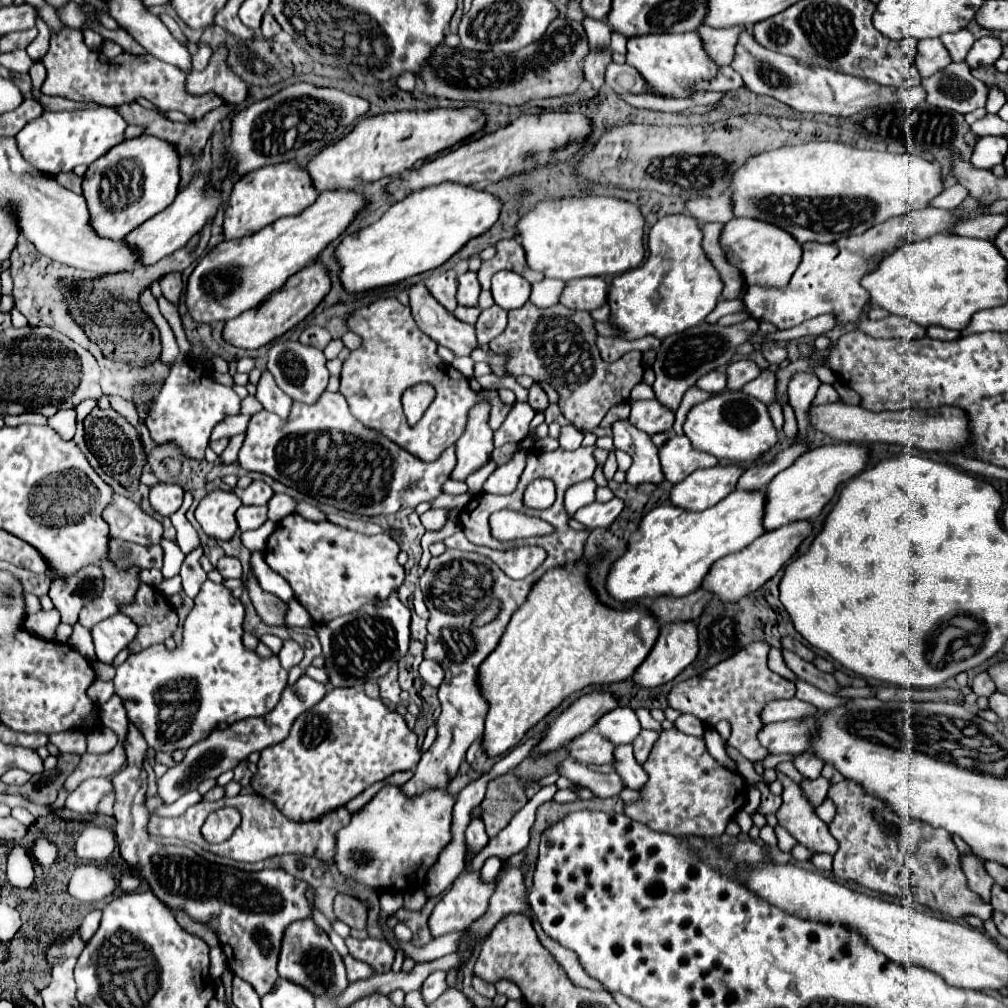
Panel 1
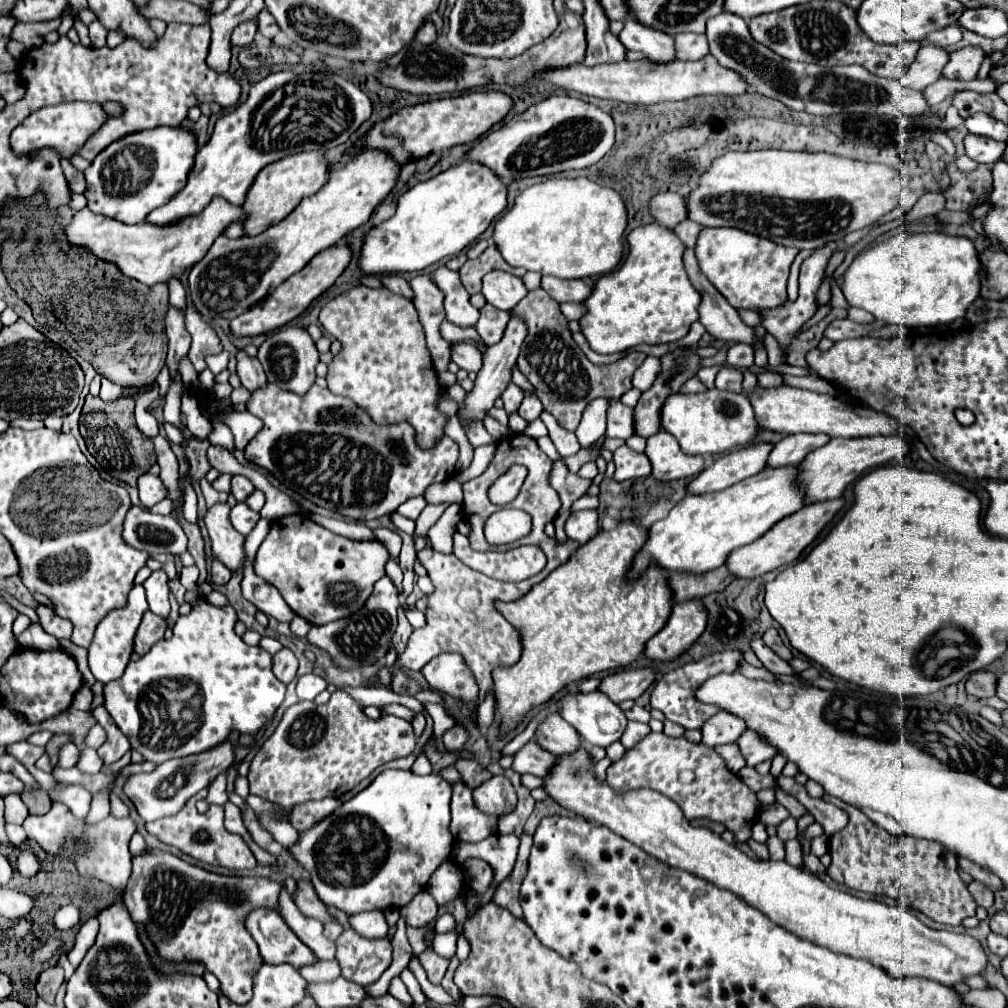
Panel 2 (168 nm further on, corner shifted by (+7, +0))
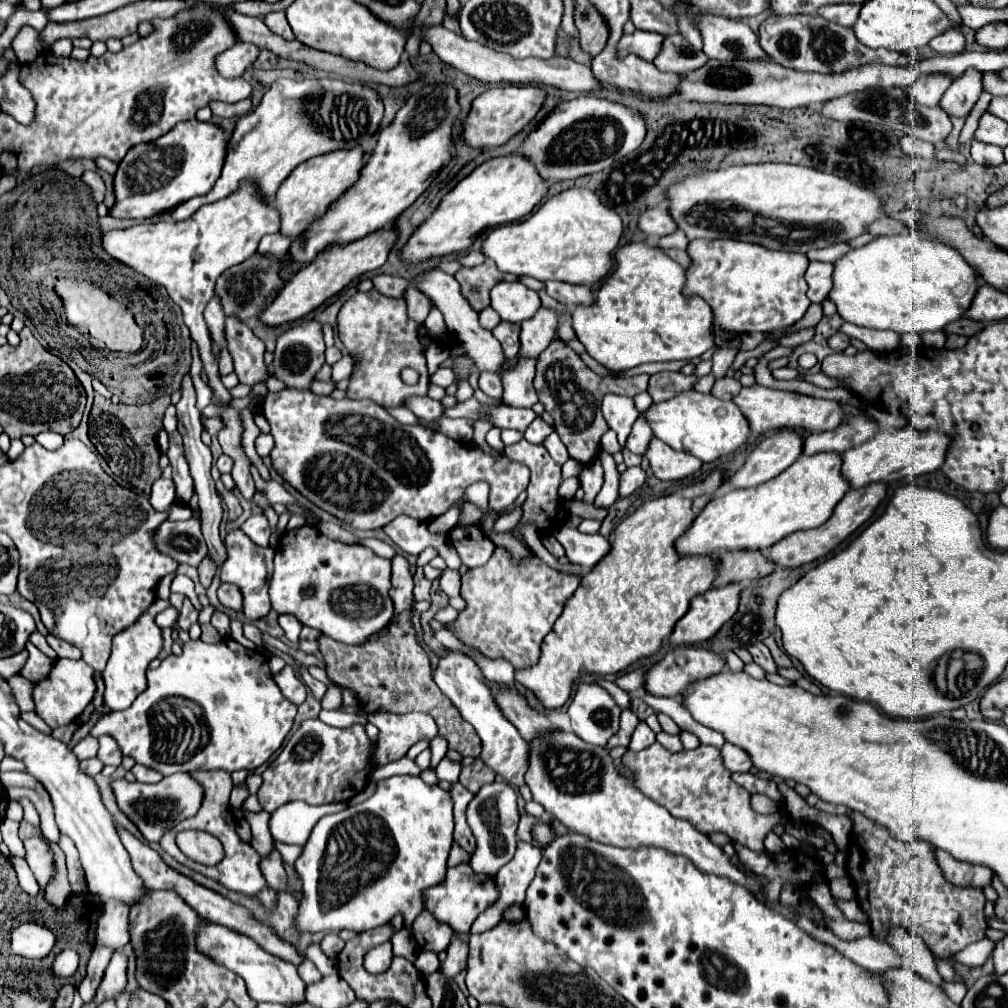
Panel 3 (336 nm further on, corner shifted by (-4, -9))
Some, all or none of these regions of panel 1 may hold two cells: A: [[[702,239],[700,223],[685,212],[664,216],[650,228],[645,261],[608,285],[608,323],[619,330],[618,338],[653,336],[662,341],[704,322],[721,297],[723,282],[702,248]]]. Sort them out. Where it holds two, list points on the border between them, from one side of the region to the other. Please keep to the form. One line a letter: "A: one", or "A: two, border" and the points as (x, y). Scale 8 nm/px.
A: one

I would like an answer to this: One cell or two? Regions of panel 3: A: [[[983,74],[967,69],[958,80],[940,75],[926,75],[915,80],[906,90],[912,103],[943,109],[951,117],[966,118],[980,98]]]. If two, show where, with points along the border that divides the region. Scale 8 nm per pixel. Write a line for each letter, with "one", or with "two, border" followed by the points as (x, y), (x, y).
A: two, border (952, 80), (942, 93), (938, 106)

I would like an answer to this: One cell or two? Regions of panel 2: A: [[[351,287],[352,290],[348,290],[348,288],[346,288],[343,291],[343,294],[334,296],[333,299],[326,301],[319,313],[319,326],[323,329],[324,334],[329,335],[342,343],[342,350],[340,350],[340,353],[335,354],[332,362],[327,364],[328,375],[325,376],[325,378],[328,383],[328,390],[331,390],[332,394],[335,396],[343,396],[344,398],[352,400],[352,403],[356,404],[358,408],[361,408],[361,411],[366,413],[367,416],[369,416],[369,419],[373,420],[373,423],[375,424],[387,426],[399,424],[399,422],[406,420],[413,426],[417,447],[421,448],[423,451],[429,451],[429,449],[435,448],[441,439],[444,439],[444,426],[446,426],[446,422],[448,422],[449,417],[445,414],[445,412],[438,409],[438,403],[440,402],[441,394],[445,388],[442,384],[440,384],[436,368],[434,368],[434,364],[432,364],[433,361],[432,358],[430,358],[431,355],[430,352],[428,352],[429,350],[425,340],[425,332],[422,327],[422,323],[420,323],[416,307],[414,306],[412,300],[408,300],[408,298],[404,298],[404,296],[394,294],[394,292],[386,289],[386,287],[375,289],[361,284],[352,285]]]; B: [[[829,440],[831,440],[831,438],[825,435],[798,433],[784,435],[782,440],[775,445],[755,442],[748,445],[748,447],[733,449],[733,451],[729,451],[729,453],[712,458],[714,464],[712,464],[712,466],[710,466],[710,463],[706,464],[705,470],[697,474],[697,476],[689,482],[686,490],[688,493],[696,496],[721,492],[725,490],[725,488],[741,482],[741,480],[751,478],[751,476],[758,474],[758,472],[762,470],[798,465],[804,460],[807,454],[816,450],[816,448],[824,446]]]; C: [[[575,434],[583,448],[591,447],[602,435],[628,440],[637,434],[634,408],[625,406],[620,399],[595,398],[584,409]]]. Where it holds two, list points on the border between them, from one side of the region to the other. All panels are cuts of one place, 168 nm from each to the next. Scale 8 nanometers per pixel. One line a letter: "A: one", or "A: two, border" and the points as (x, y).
A: one
B: two, border (773, 445), (765, 459), (765, 468)
C: two, border (608, 400), (606, 417), (605, 434)

